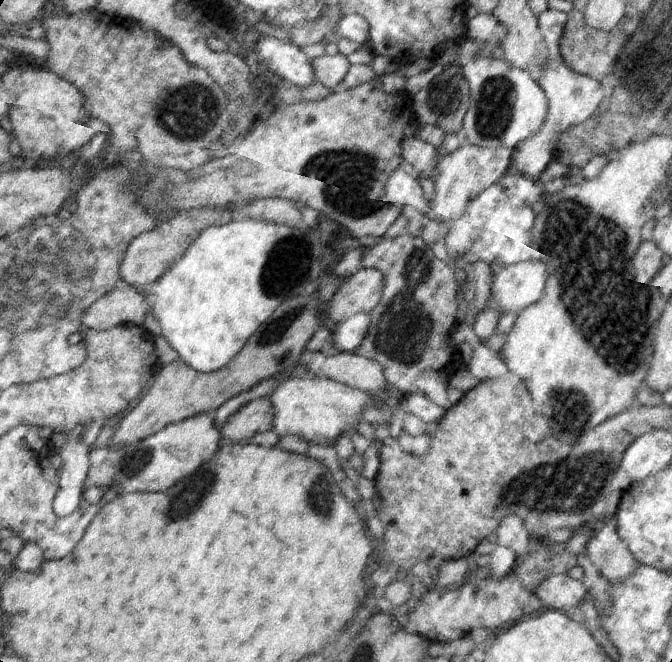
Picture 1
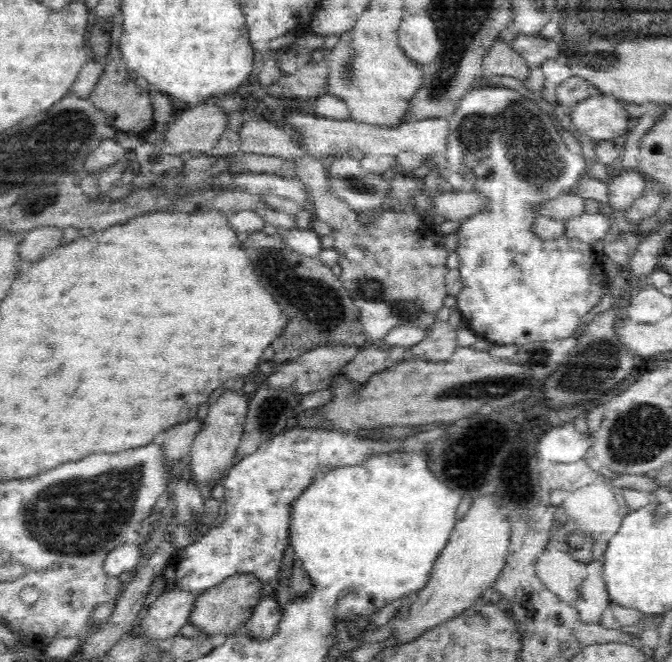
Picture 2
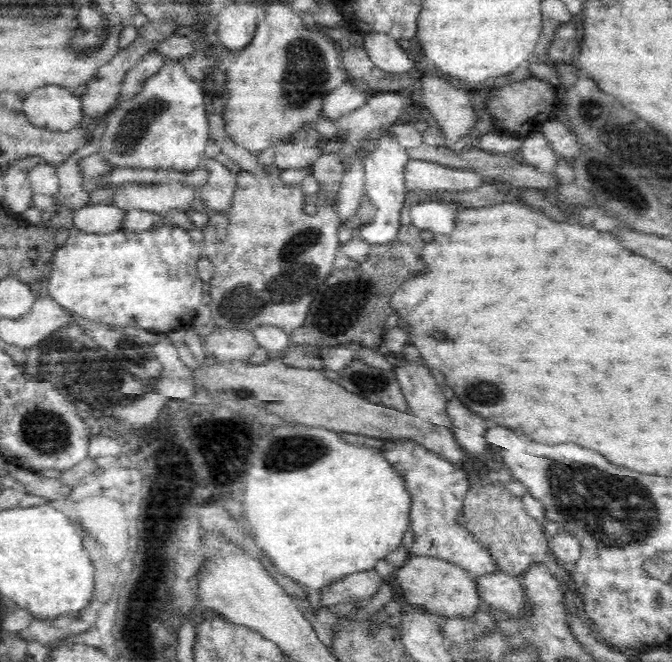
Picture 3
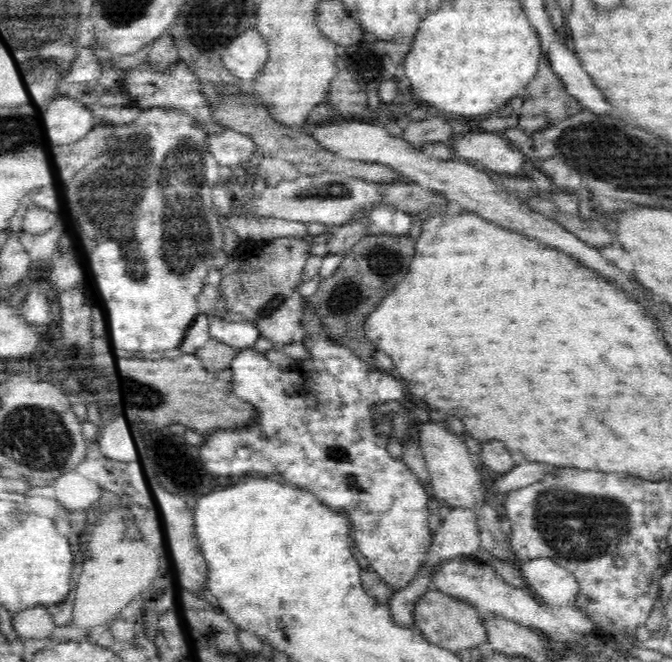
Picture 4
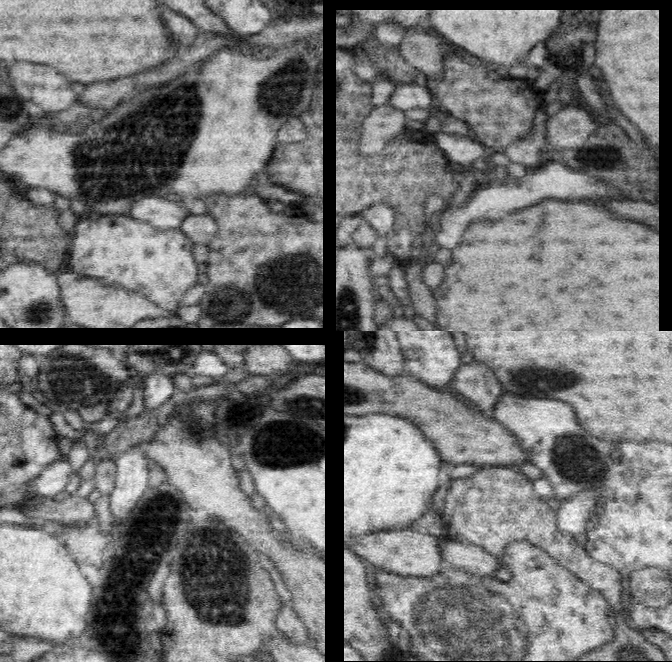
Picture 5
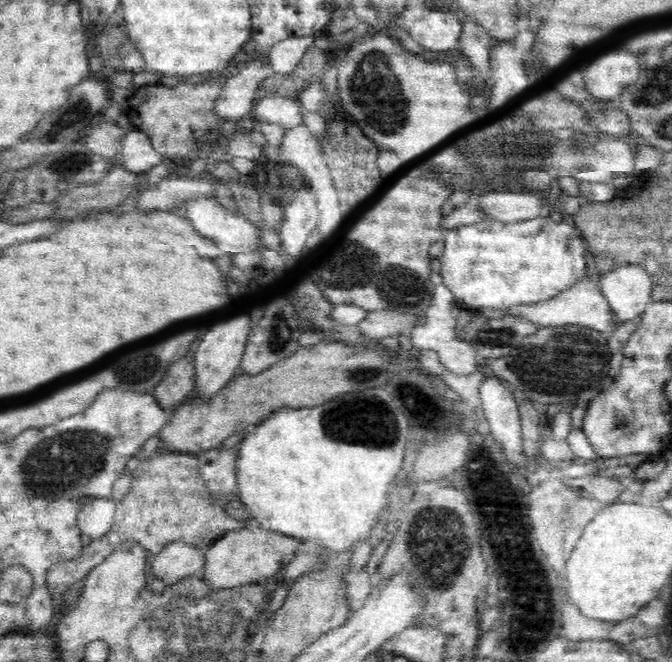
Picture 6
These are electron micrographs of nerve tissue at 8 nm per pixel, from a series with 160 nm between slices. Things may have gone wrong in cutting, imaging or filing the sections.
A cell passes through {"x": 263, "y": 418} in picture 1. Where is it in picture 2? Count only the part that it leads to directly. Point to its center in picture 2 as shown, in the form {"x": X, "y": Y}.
{"x": 176, "y": 441}

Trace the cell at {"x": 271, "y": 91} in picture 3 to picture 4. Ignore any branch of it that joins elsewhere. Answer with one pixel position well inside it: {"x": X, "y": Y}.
{"x": 302, "y": 63}

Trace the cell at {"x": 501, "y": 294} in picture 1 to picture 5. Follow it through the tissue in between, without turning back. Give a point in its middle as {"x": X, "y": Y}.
{"x": 166, "y": 215}

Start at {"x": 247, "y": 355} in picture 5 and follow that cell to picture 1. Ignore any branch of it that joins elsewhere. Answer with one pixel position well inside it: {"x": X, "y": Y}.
{"x": 362, "y": 293}

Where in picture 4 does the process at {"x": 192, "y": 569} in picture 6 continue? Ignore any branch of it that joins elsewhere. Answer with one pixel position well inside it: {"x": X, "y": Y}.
{"x": 508, "y": 638}

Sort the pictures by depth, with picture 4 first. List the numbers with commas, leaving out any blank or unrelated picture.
4, 2, 3, 6, 5, 1

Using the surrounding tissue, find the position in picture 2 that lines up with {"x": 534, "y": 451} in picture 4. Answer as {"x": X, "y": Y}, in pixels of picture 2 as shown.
{"x": 133, "y": 450}

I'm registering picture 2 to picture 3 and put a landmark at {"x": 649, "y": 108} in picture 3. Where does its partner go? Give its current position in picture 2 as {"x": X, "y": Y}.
{"x": 9, "y": 110}

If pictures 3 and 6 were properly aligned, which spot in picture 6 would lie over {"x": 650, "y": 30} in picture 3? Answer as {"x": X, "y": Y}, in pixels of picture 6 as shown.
{"x": 24, "y": 41}

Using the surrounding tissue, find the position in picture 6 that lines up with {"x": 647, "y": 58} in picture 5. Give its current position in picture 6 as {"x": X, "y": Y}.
{"x": 27, "y": 58}

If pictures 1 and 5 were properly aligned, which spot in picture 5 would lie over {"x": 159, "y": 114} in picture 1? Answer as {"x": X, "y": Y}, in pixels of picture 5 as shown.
{"x": 238, "y": 600}

